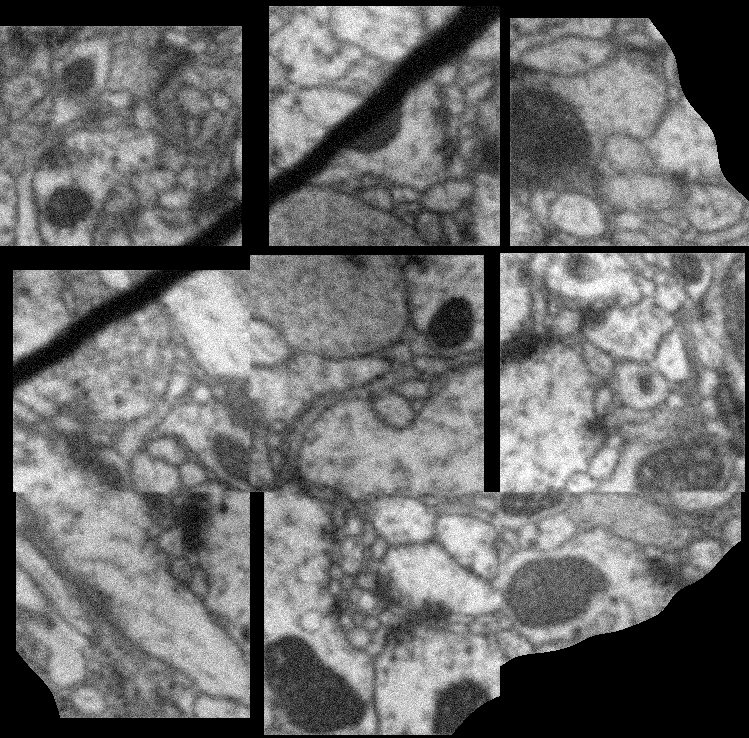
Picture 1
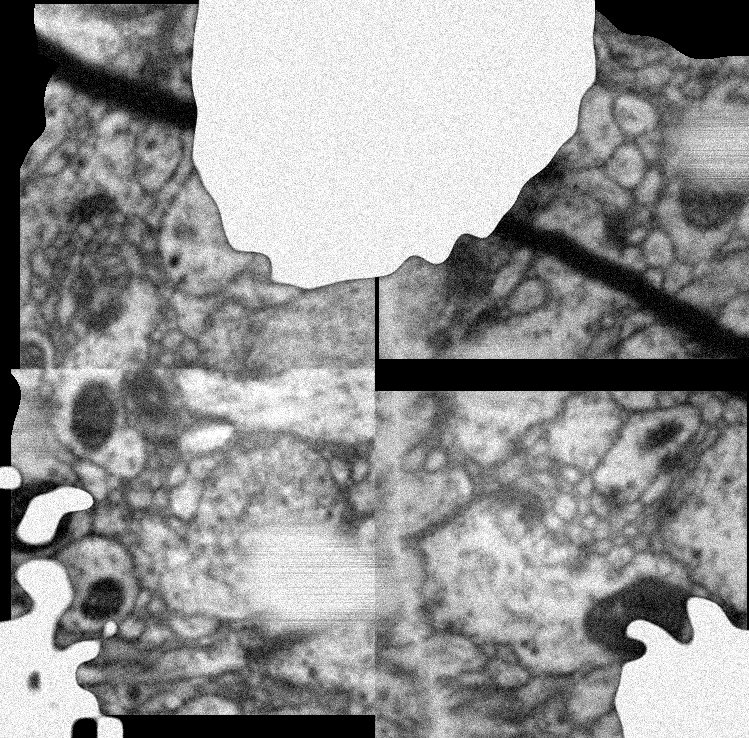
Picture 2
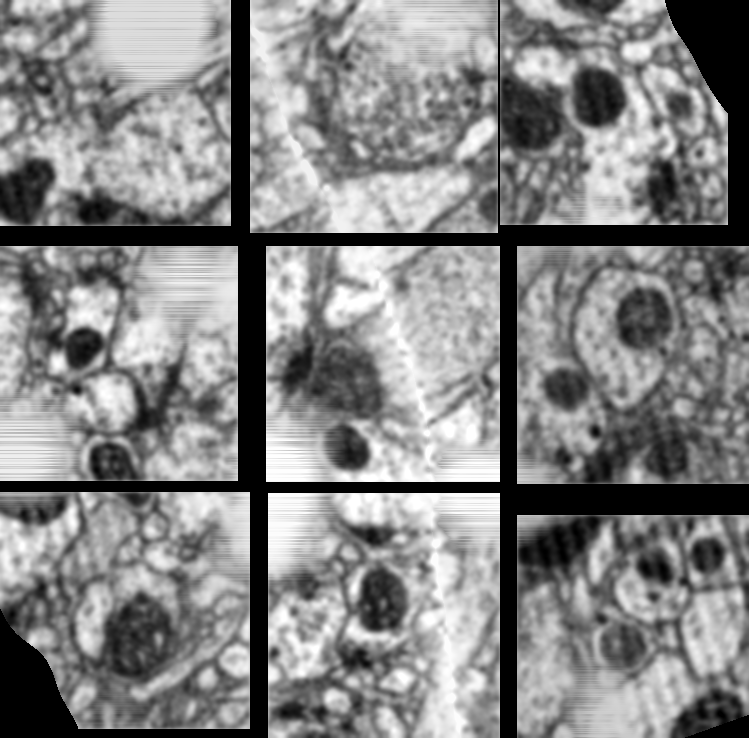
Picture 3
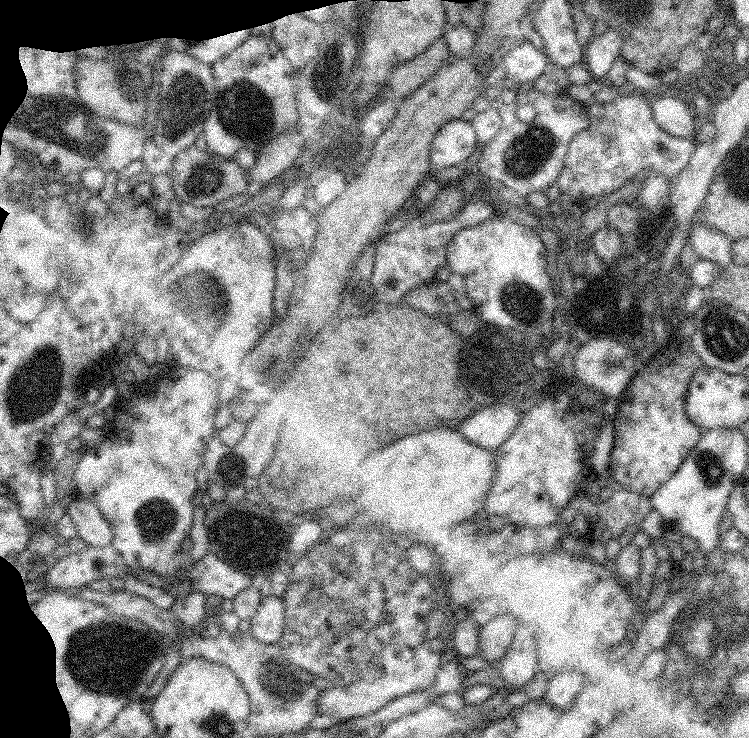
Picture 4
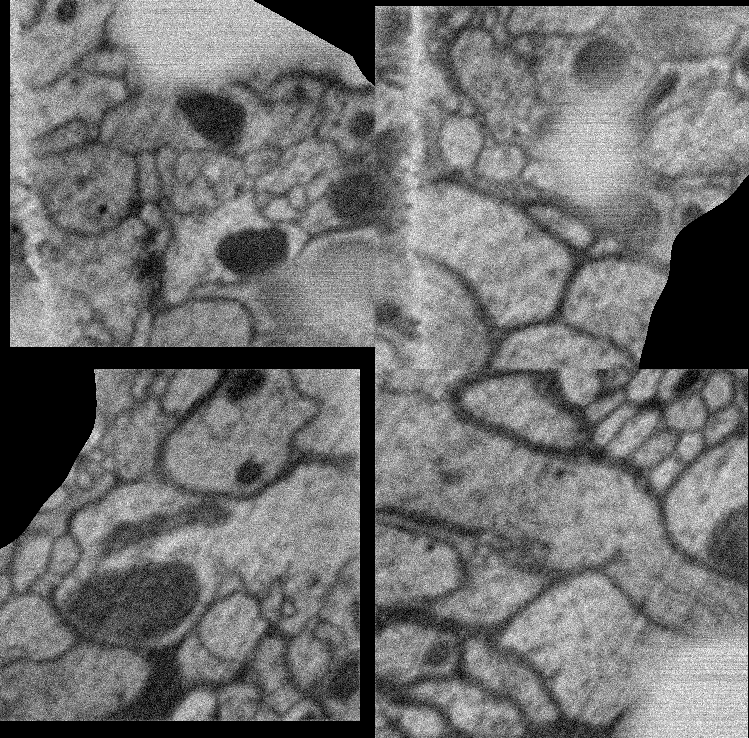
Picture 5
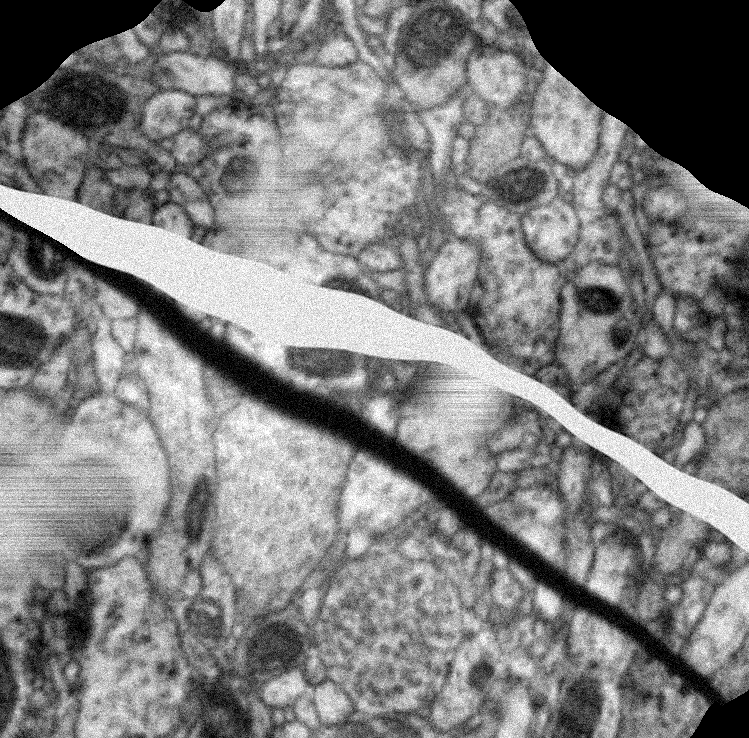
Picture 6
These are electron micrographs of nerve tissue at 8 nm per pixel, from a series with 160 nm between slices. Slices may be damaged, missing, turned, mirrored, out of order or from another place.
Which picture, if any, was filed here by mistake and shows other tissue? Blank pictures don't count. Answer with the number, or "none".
5

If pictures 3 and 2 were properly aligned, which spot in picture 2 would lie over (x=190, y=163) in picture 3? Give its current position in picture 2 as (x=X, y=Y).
(x=463, y=564)

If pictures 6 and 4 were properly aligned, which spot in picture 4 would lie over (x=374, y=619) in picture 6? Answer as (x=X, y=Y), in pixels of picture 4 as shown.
(x=352, y=585)

